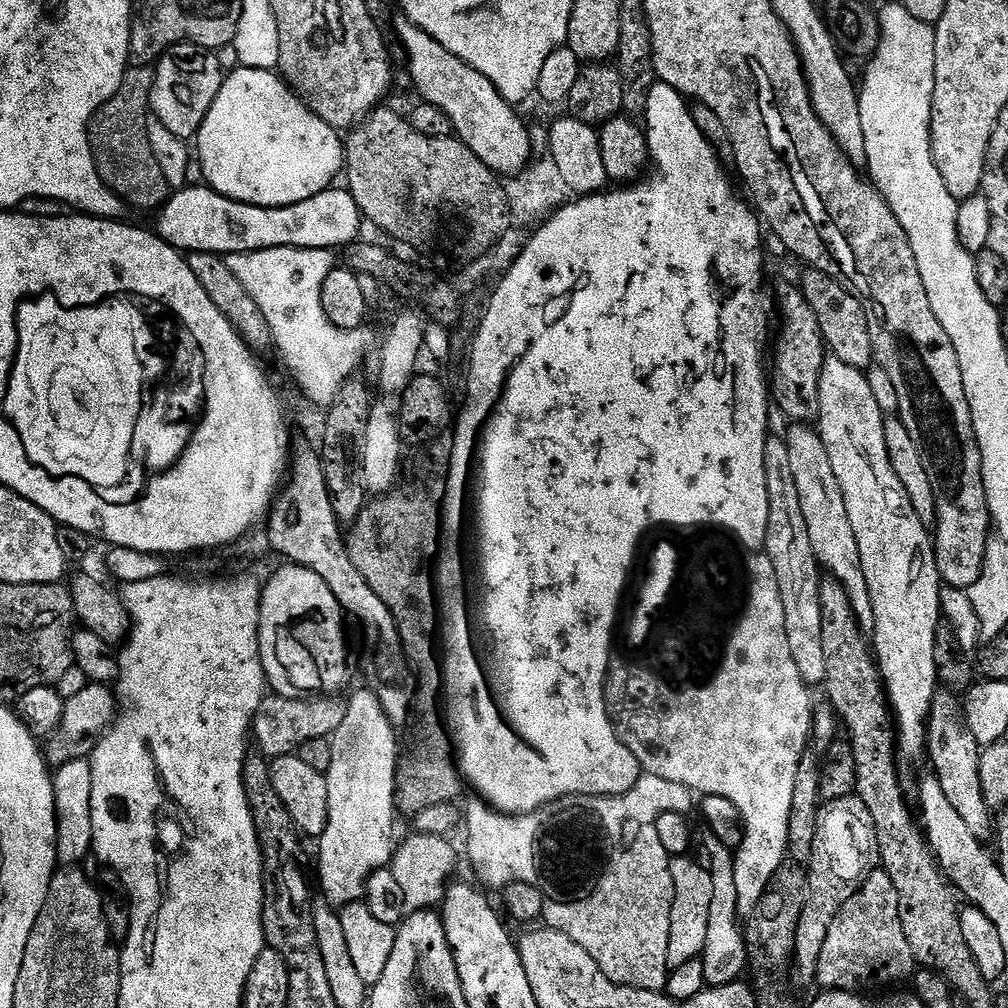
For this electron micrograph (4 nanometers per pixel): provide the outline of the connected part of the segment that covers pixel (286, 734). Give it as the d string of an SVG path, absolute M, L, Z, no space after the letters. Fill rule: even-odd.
M265 695L254 717L254 740L260 743L259 751L265 757L291 756L299 753L300 747L310 738L332 737L346 718L347 703L340 698L296 698Z

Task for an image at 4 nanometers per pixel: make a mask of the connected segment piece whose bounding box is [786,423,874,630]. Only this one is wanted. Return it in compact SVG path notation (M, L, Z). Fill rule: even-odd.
M793 423L789 428L792 429L786 435L786 443L790 450L790 470L794 474L794 486L798 486L798 502L802 506L802 519L806 522L806 534L810 534L816 563L843 586L860 627L870 630L874 626L874 606L870 602L866 574L862 574L862 558L858 554L858 542L854 542L850 514L846 514L846 502L838 478L834 478L834 466L830 466L830 454L826 454L826 446L815 427Z

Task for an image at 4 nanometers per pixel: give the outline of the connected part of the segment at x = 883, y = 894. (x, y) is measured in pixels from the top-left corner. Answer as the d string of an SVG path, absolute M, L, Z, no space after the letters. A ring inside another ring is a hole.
M877 870L865 880L862 887L842 906L838 918L826 934L822 955L818 958L815 983L824 990L863 993L864 988L879 984L896 984L917 971L914 950L906 942L902 918L898 914L898 890L883 870Z

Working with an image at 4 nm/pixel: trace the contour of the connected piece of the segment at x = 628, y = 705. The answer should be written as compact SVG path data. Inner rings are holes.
M752 560L752 608L748 608L748 616L744 616L744 624L740 624L740 632L736 632L736 640L732 640L732 652L728 652L728 664L724 664L724 672L720 672L720 680L716 680L716 688L708 688L708 692L688 692L688 696L672 696L660 680L652 680L648 672L640 672L640 668L628 668L628 664L608 660L608 676L604 684L604 699L607 702L608 717L616 728L616 736L638 758L641 769L647 775L666 778L666 782L678 782L691 788L693 793L704 796L721 796L730 798L744 819L744 841L735 849L736 865L734 866L734 883L738 885L738 910L741 917L747 918L762 902L762 894L770 886L780 863L784 861L784 851L788 849L788 827L790 826L790 806L794 802L794 778L798 778L798 766L810 748L812 734L812 714L814 703L809 685L805 684L802 674L798 674L798 666L794 666L794 658L790 654L790 641L786 639L786 614L782 610L782 594L778 590L778 578L774 574L774 566L767 560Z

